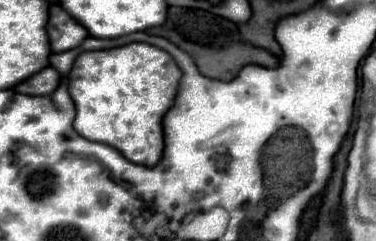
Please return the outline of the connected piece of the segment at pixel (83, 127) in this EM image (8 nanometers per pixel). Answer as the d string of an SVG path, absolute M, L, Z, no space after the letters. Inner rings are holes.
M148 43L86 51L76 57L68 79L70 95L76 103L74 129L82 137L106 143L144 167L154 167L162 159L162 119L174 103L182 79L180 67L166 51Z

